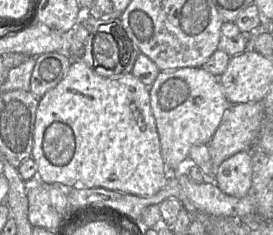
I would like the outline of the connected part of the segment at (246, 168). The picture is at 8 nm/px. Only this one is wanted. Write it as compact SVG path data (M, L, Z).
M242 151L223 161L217 168L214 183L227 195L246 197L252 189L252 152Z

